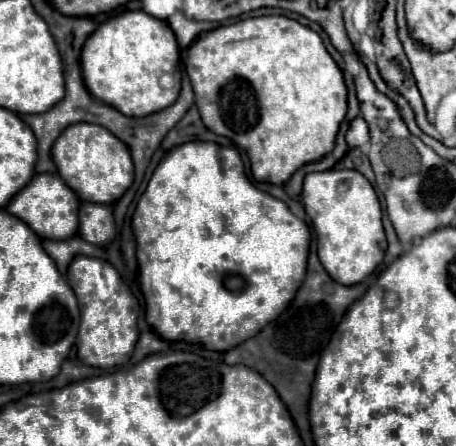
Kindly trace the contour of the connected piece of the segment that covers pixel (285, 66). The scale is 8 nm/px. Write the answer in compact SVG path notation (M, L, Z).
M259 16L239 20L231 26L219 26L201 34L189 46L185 68L195 90L195 104L203 124L211 132L231 138L247 152L257 182L281 186L303 164L315 162L333 150L339 124L347 114L343 72L325 50L321 36L297 20L287 16Z

